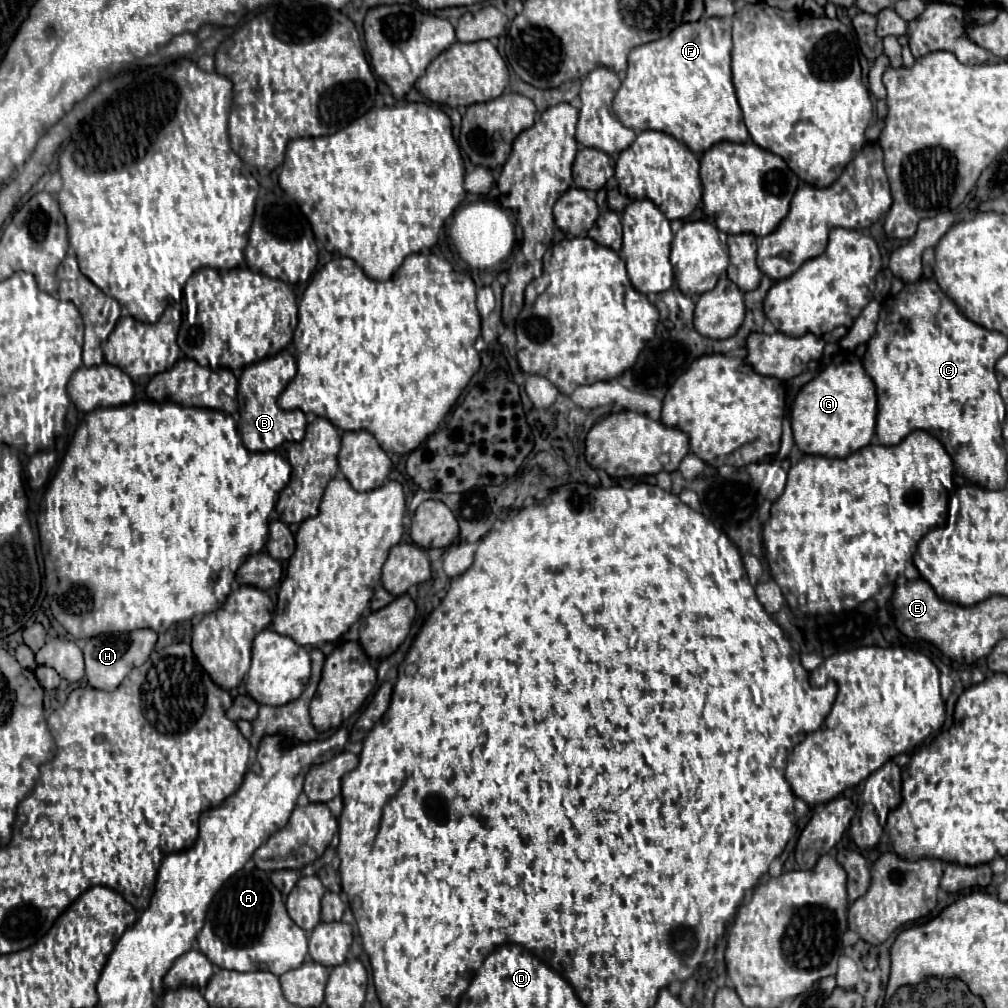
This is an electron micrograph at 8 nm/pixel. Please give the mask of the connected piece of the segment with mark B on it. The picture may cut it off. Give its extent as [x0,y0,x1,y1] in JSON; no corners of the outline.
[236,350,307,451]

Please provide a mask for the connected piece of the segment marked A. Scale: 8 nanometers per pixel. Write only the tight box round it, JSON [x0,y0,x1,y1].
[198,868,309,976]

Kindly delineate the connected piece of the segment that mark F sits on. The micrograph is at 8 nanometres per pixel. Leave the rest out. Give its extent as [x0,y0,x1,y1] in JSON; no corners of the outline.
[614,16,750,154]

